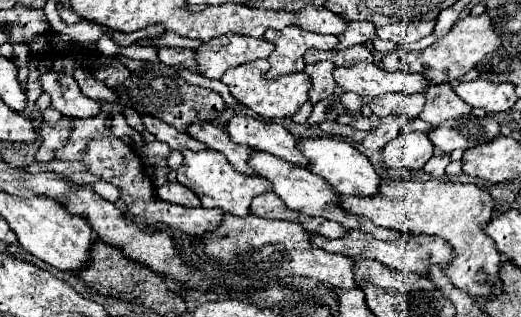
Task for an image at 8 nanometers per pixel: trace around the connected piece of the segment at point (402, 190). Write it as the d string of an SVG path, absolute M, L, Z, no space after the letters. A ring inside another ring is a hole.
M392 180L380 182L378 192L370 198L348 196L342 198L340 204L350 214L370 218L376 226L412 234L434 234L450 242L450 246L454 246L454 262L450 262L450 266L442 266L442 270L462 292L468 292L472 296L486 296L490 294L492 284L496 284L500 278L500 254L494 248L492 238L486 236L482 230L482 226L492 218L494 200L486 190L480 190L476 184L456 184L442 180ZM478 270L484 270L488 274L484 286L482 282L478 282Z

